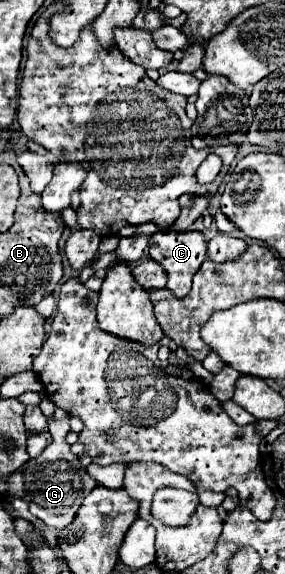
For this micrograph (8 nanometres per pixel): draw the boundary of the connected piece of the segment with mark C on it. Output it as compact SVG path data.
M156 231L150 237L150 259L166 271L166 289L170 289L174 297L186 297L192 277L206 259L204 235L198 231Z

